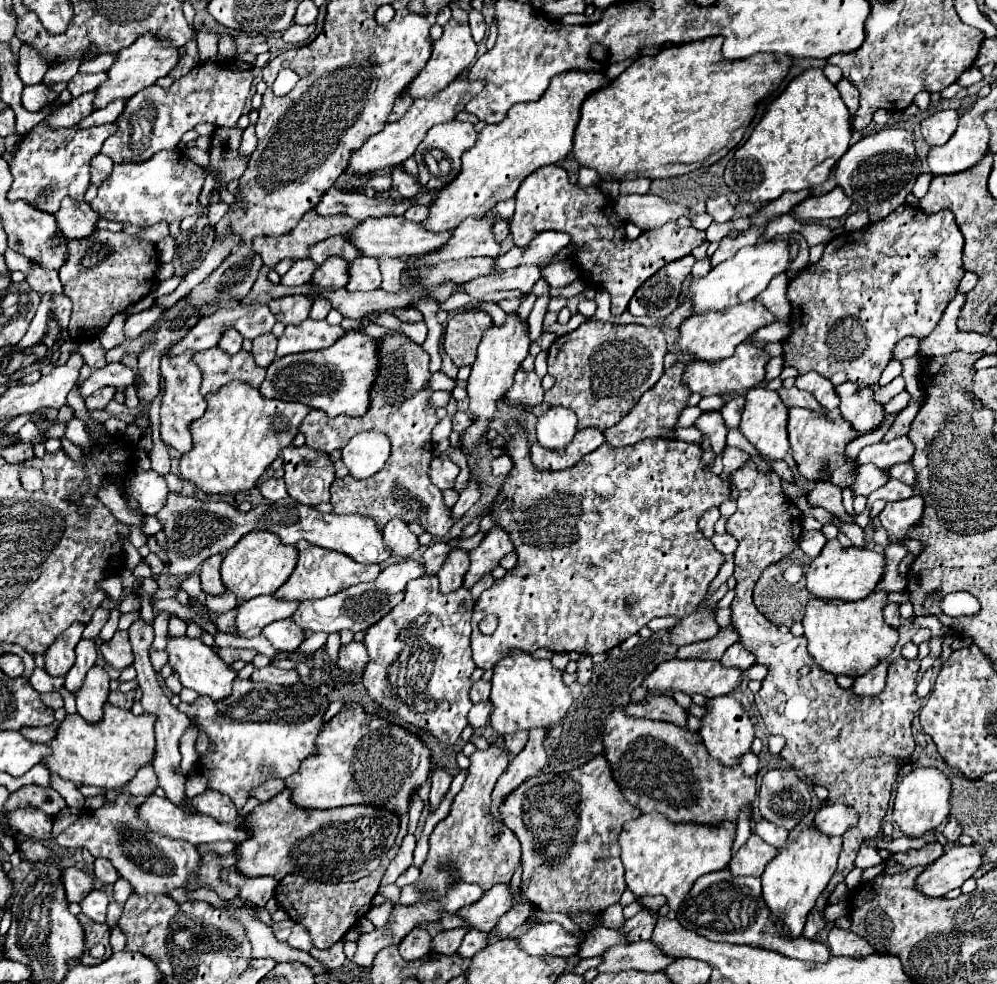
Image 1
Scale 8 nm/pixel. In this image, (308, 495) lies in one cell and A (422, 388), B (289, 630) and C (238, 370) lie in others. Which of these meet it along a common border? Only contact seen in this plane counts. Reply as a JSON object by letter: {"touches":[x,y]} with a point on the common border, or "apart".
{"A":{"touches":[316,449]},"B":"apart","C":"apart"}

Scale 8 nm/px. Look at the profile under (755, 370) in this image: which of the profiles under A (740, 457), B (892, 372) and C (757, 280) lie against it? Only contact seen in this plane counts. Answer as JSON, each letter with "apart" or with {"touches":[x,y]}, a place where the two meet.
{"A":"apart","B":"apart","C":"apart"}

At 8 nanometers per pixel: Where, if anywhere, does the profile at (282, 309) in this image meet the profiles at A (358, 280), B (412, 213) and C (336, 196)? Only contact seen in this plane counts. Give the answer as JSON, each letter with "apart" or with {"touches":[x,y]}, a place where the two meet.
{"A":"apart","B":"apart","C":"apart"}

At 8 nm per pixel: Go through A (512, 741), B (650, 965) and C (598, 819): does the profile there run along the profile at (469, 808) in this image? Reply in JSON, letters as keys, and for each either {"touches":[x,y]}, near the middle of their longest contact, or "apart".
{"A":{"touches":[506,751]},"B":"apart","C":{"touches":[517,839]}}

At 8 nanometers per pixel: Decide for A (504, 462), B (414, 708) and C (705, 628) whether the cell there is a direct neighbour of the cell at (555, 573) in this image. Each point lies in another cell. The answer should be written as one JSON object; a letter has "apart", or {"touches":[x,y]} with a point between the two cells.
{"A":{"touches":[512,460]},"B":{"touches":[470,636]},"C":{"touches":[688,615]}}

